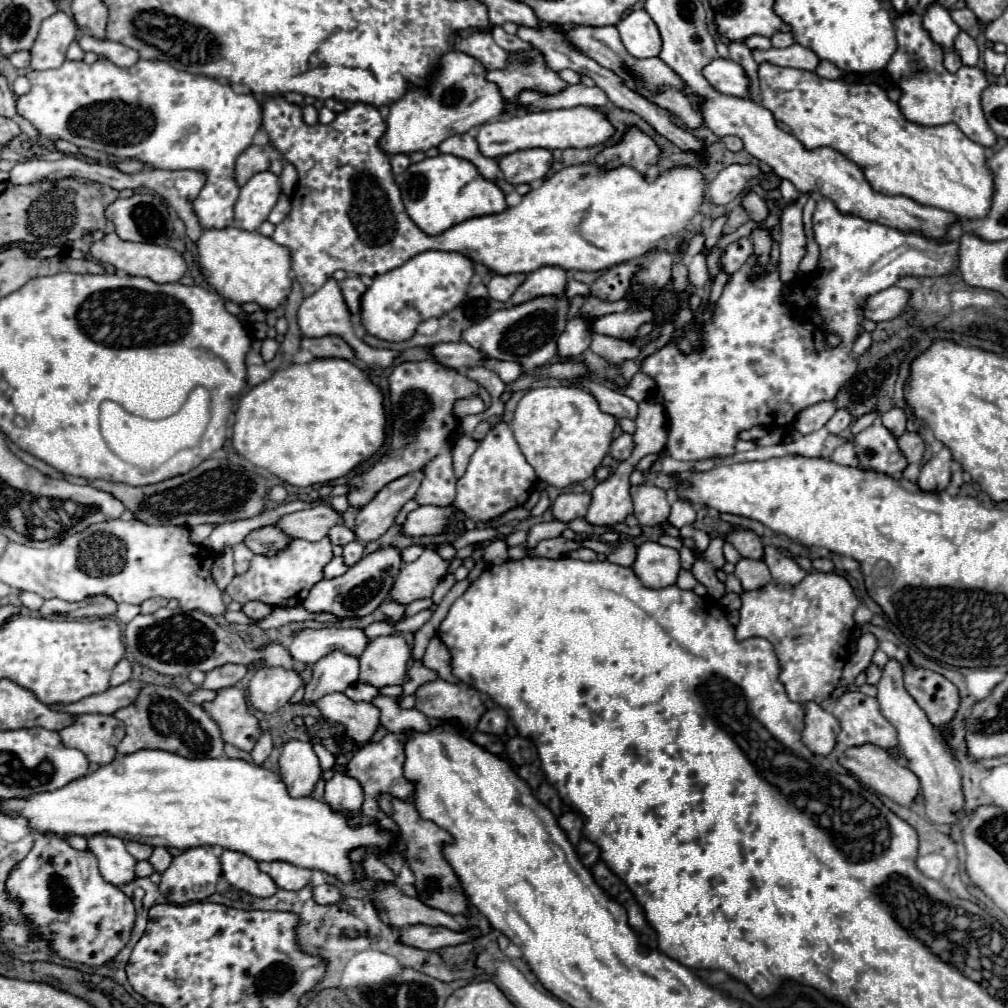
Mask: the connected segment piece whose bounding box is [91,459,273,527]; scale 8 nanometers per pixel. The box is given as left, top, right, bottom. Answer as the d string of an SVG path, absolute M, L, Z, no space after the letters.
M207 459L189 473L165 479L161 483L133 487L127 483L117 481L105 481L105 479L93 479L93 487L99 487L117 499L123 501L123 505L135 513L135 519L151 523L151 525L183 525L183 527L195 527L201 523L221 525L227 521L237 519L249 519L261 513L263 509L263 497L273 485L273 479L267 471L257 467L241 467L227 463L225 459Z

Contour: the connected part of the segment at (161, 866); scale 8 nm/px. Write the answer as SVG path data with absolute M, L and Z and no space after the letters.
M155 847L153 855L149 857L149 863L155 867L155 871L163 873L171 863L171 855L169 855L169 851L165 847Z

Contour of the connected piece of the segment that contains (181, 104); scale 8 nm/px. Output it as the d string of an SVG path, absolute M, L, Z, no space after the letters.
M97 59L93 65L85 61L65 61L59 69L29 71L27 77L31 81L31 91L17 99L17 113L39 129L43 147L53 149L55 139L67 139L77 147L97 149L117 159L141 159L155 169L201 171L207 175L207 183L193 203L201 227L223 229L233 225L233 207L239 197L239 187L233 179L235 159L253 143L261 127L261 103L251 93L235 93L229 83L177 71L163 61L145 59L139 59L127 69L115 67L109 59Z

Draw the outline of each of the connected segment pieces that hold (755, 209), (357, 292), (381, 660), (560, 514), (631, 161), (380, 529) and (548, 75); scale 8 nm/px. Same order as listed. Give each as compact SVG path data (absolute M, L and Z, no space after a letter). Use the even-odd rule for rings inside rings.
M753 189L745 191L745 197L743 197L743 203L741 203L741 205L743 205L743 209L749 213L749 217L755 219L755 221L765 221L767 213L769 213L765 201L763 201Z
M347 277L345 281L339 283L339 287L341 287L343 299L345 299L345 303L347 303L347 309L349 309L353 315L357 315L357 313L359 313L359 299L361 299L361 295L365 293L367 287L361 283L359 277Z
M401 635L375 637L367 643L365 651L359 657L359 683L369 683L377 689L385 685L405 683L409 659L411 647Z
M561 493L553 503L553 515L557 521L571 521L585 517L591 503L589 493Z
M631 125L617 145L609 145L601 151L601 157L605 159L605 163L601 165L603 169L631 165L641 175L645 175L651 165L659 163L661 149L649 135L645 135L639 127Z
M411 473L383 487L379 495L375 495L375 499L357 513L355 527L353 527L357 541L371 543L379 539L393 525L393 519L399 513L399 509L409 499L413 499L421 479L423 473Z
M519 51L513 53L511 63L503 71L489 71L487 79L499 83L503 97L507 99L507 109L515 113L515 97L521 89L539 89L543 93L559 93L567 87L555 71L545 65L545 59L539 51ZM523 59L533 59L533 63L521 63Z

